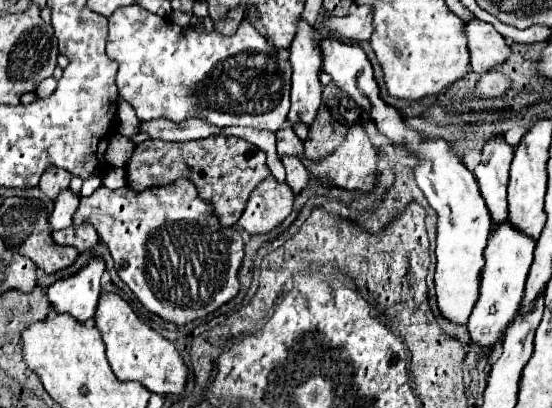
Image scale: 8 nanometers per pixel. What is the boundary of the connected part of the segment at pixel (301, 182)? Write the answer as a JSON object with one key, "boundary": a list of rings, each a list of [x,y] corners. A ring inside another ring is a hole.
{"boundary":[[[284,160],[286,168],[286,184],[292,188],[294,196],[298,196],[308,186],[308,170],[300,164],[300,160]]]}

